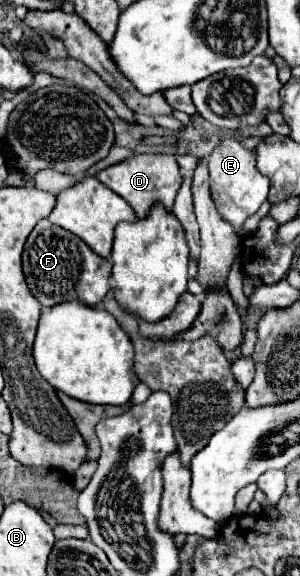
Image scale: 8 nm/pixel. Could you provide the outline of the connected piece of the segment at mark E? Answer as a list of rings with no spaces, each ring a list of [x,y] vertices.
[[[223,139],[213,153],[207,157],[209,179],[211,179],[211,197],[219,215],[233,225],[235,233],[241,233],[249,215],[253,215],[265,201],[269,193],[269,179],[261,175],[255,167],[255,151],[245,149],[239,141]]]

